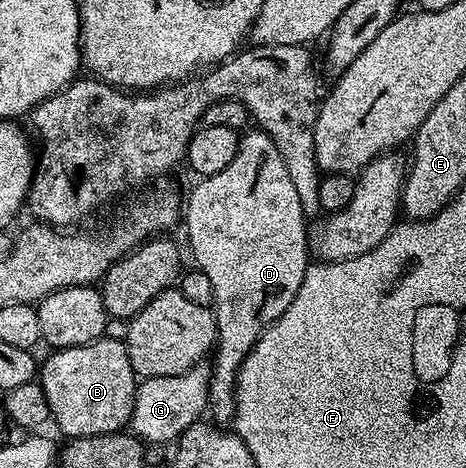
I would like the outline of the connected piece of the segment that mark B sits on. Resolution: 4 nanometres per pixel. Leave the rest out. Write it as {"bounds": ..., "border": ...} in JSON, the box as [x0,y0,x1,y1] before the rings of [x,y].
{"bounds":[38,337,138,439],"border":[[[101,337],[93,343],[77,347],[61,347],[51,352],[48,360],[41,362],[38,367],[38,382],[46,393],[48,414],[51,422],[56,422],[58,430],[64,437],[77,439],[83,435],[101,435],[124,431],[132,422],[132,410],[136,404],[136,389],[138,376],[130,365],[128,348],[121,340]]]}

